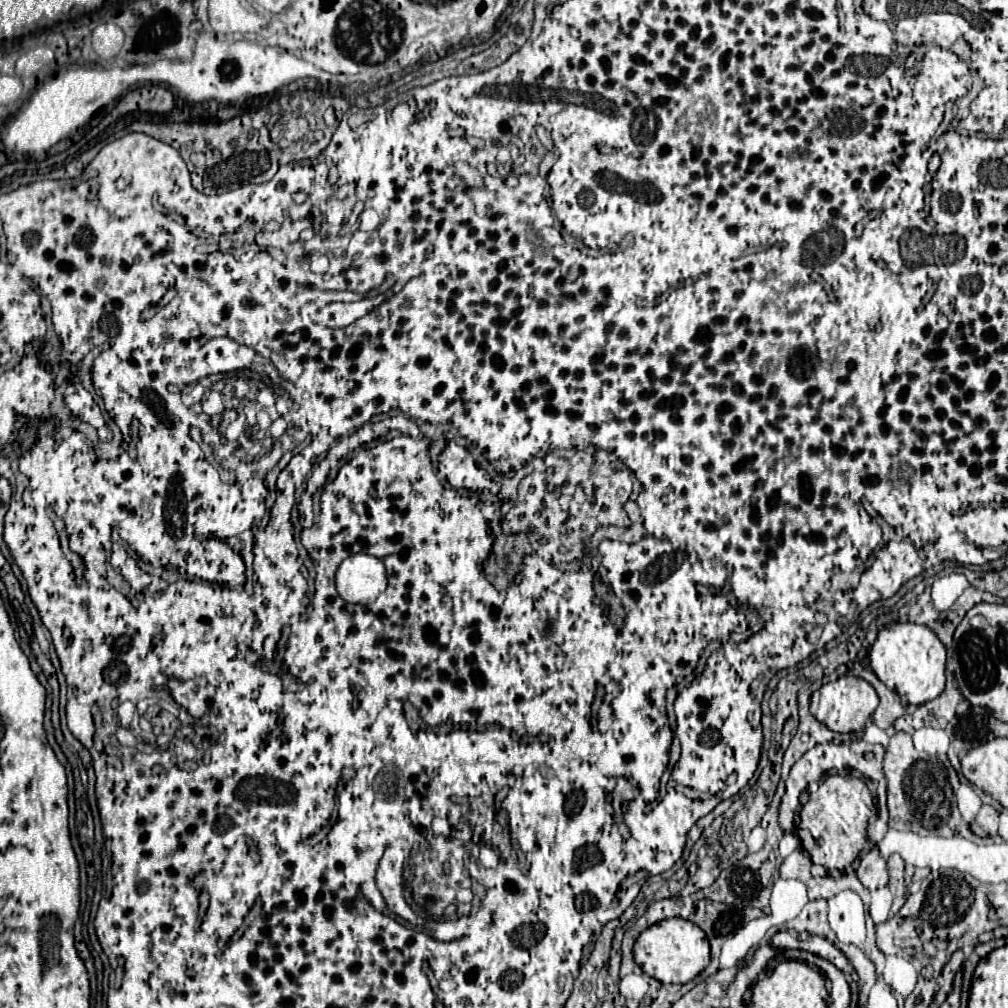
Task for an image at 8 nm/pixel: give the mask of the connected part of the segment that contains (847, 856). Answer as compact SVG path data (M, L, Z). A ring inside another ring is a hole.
M829 775L823 783L819 783L817 791L809 793L809 801L801 807L799 813L799 837L803 837L803 847L813 859L813 863L823 865L829 873L845 873L847 867L859 857L865 841L867 841L867 821L873 813L873 797L863 779L855 775Z

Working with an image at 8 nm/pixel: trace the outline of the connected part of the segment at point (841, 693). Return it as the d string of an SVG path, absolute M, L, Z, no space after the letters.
M843 675L833 683L825 683L819 689L819 707L815 711L815 717L827 725L831 731L837 733L861 733L863 727L867 725L867 721L871 719L871 715L875 713L879 705L879 697L875 693L875 689L861 677L853 677L853 675Z

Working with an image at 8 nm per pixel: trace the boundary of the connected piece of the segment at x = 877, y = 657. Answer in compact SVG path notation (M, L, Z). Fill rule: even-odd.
M891 623L883 627L869 649L871 669L889 689L897 691L905 705L923 705L943 693L945 659L945 647L937 635L929 627L915 623Z

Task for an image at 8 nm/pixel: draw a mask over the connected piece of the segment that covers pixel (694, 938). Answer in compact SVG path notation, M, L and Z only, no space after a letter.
M679 917L665 919L645 929L635 941L633 955L637 965L653 979L661 983L681 983L681 985L695 979L711 961L709 941L705 939L705 933L691 921L685 921Z

